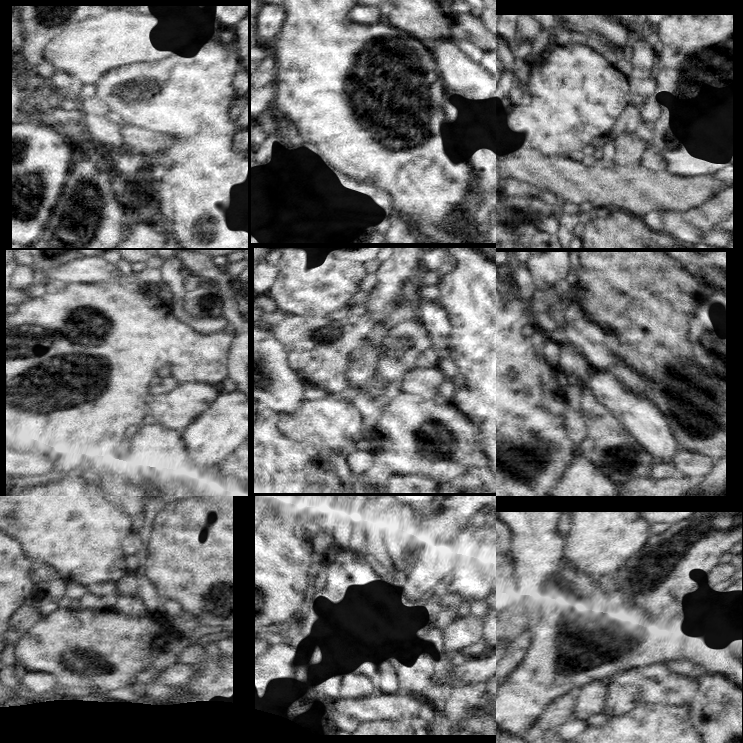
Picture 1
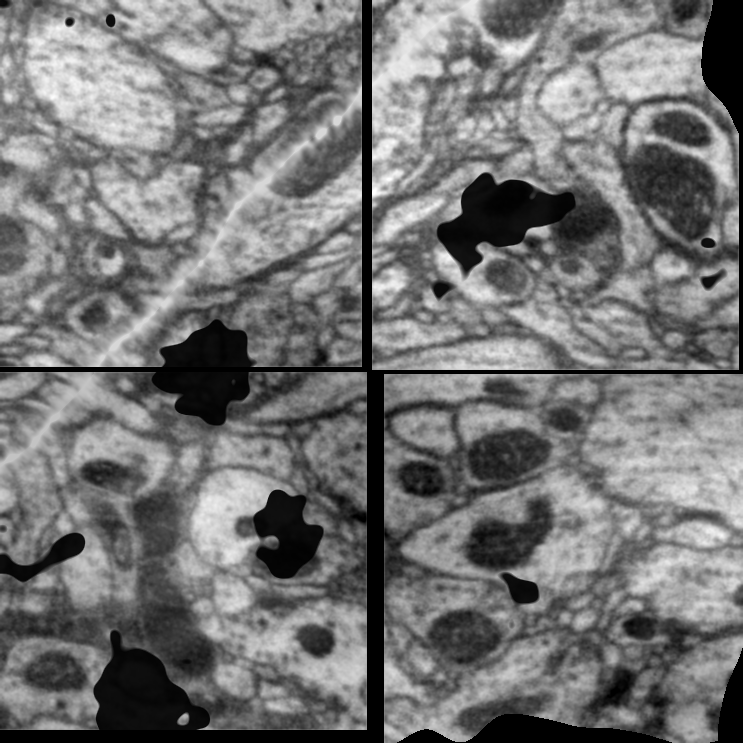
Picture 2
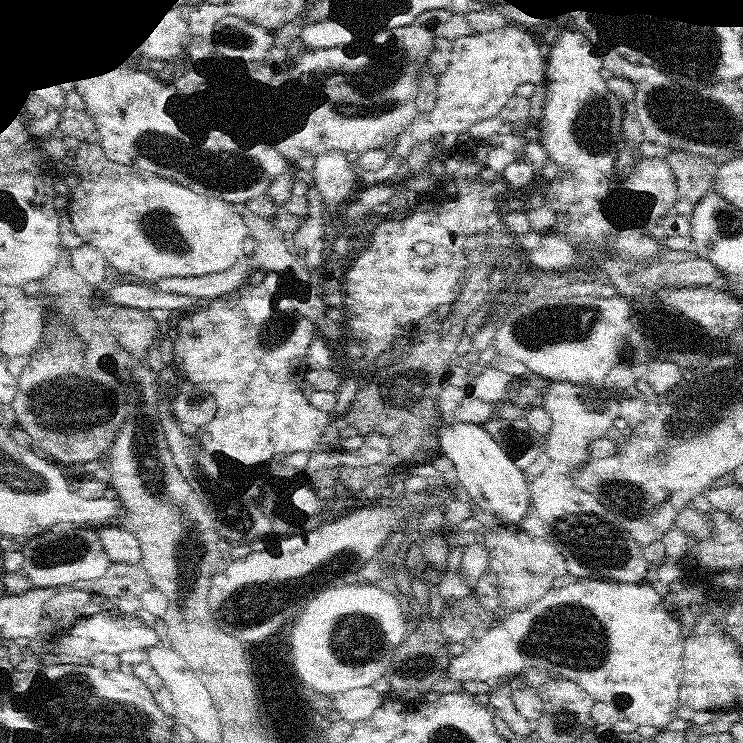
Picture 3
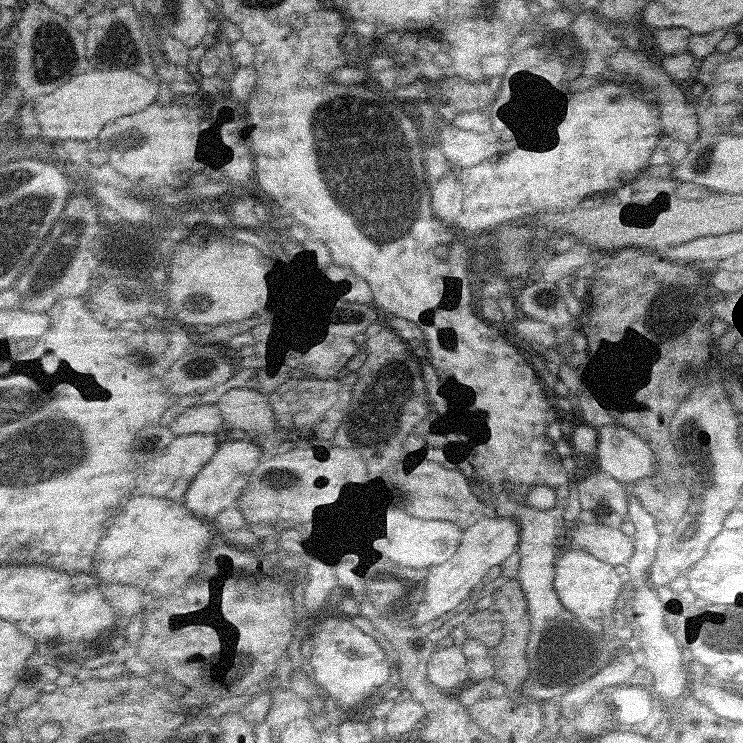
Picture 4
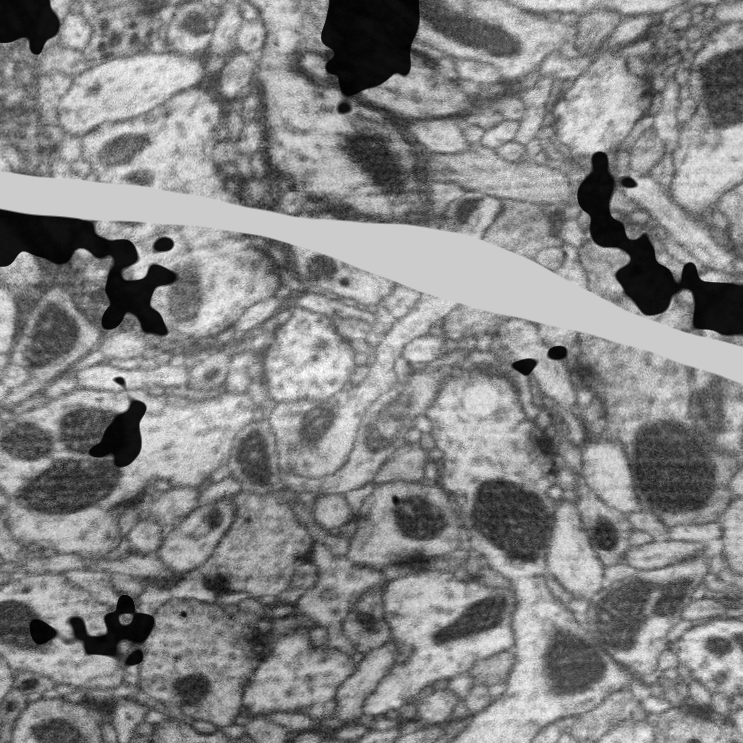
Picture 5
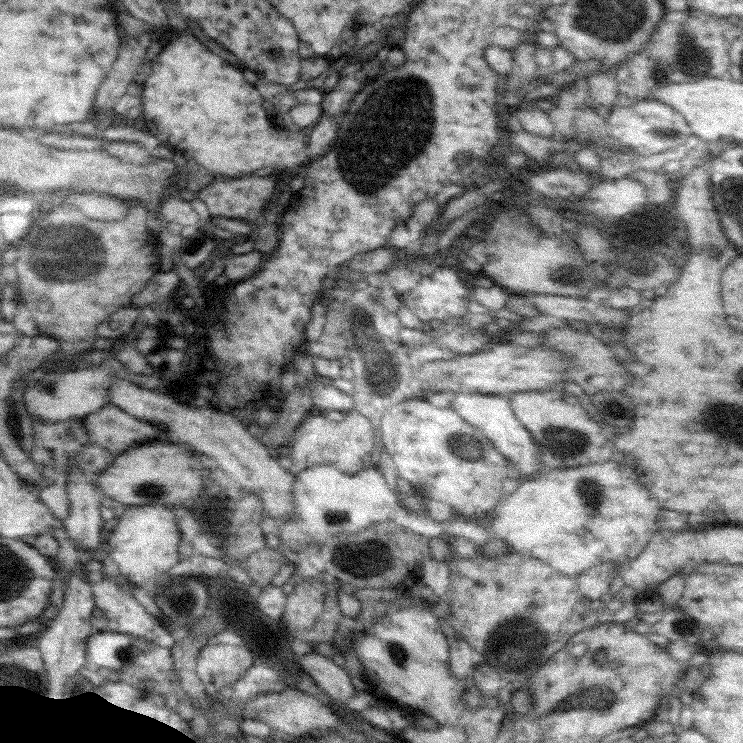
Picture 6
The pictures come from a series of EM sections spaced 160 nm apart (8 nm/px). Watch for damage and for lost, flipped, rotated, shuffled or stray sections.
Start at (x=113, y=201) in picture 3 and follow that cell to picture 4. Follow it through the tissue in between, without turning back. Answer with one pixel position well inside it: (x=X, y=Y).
(x=596, y=142)

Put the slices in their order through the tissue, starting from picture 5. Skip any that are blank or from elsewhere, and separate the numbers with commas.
5, 1, 4, 6, 2, 3

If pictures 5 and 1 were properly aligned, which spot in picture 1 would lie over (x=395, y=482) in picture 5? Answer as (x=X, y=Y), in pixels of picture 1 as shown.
(x=411, y=403)

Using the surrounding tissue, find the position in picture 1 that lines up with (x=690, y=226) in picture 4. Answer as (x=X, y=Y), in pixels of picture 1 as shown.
(x=670, y=197)

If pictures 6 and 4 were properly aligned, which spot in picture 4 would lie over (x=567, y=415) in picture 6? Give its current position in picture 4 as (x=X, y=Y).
(x=179, y=448)

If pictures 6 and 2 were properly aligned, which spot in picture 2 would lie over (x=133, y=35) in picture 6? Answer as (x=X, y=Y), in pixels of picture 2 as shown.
(x=14, y=19)

